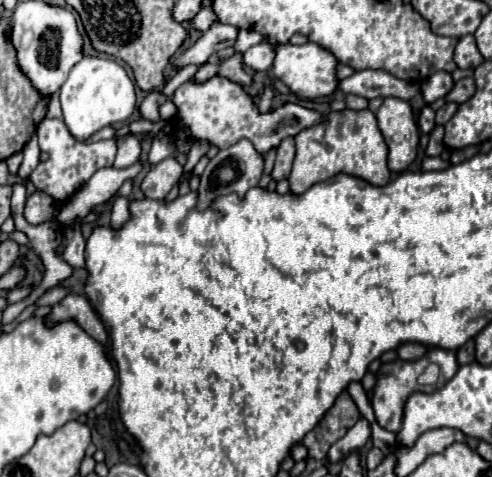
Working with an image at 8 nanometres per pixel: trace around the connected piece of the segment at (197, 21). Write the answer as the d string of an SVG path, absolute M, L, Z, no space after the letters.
M202 8L190 22L192 22L194 28L206 32L206 30L210 28L210 24L214 22L214 12L212 12L212 8Z

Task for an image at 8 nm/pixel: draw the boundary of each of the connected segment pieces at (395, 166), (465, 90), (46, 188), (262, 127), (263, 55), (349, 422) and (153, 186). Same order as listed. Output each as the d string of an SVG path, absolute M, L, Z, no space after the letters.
M384 98L376 110L378 128L390 148L388 168L392 172L404 172L416 158L418 150L418 126L410 102L400 98Z
M464 78L460 82L454 84L452 92L446 96L448 102L456 102L456 104L464 104L472 98L472 92L476 92L476 84L472 78Z
M62 118L42 120L37 128L37 138L40 150L48 152L48 160L40 162L36 170L30 174L30 182L36 190L46 192L58 204L64 204L96 170L112 166L116 142L114 140L100 140L100 142L78 142L68 134L68 128Z
M214 76L206 84L182 84L174 94L174 104L178 108L178 118L190 128L194 140L208 140L218 148L228 148L238 140L246 138L262 154L268 154L270 148L276 148L282 138L296 136L300 130L314 126L322 120L320 112L308 110L292 102L286 102L282 106L276 106L276 110L260 114L252 98L242 90L242 86L222 76Z
M256 44L242 54L242 62L252 70L268 72L274 62L274 50L268 44Z
M342 392L342 396L336 400L336 404L326 412L322 422L304 436L302 444L310 450L308 458L322 460L326 456L328 448L334 442L338 442L348 432L348 428L352 428L356 424L358 418L360 418L360 412L358 412L356 404L348 396L348 392Z
M168 156L160 164L152 166L142 182L144 196L152 198L152 200L164 200L168 196L168 192L172 190L172 186L180 180L182 172L184 172L184 168L174 156Z

